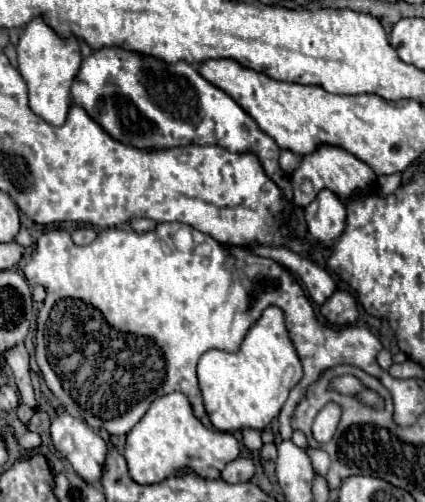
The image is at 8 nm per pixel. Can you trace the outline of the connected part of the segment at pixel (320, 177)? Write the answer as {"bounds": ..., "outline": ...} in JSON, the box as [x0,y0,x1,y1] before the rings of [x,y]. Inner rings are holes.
{"bounds":[292,146,376,208],"outline":[[[318,146],[316,152],[304,156],[300,160],[300,168],[292,174],[292,186],[294,186],[294,204],[306,208],[314,196],[318,194],[318,190],[334,190],[334,194],[338,194],[338,198],[342,198],[344,202],[350,200],[350,194],[356,194],[358,190],[362,190],[362,194],[366,194],[366,190],[370,190],[370,186],[376,182],[376,174],[372,172],[372,168],[368,164],[364,164],[362,160],[358,160],[354,154],[336,148],[336,146]],[[304,180],[312,182],[312,192],[304,194],[300,190],[300,184]]]}

